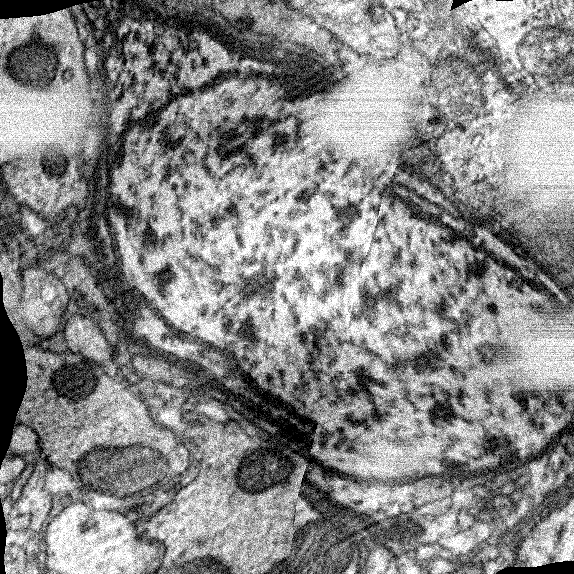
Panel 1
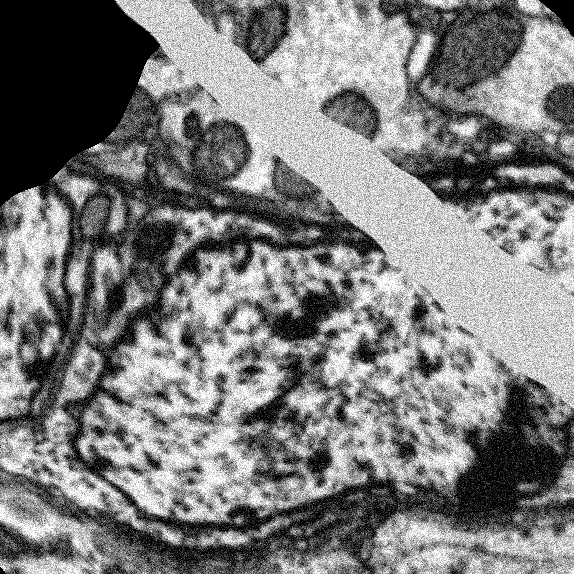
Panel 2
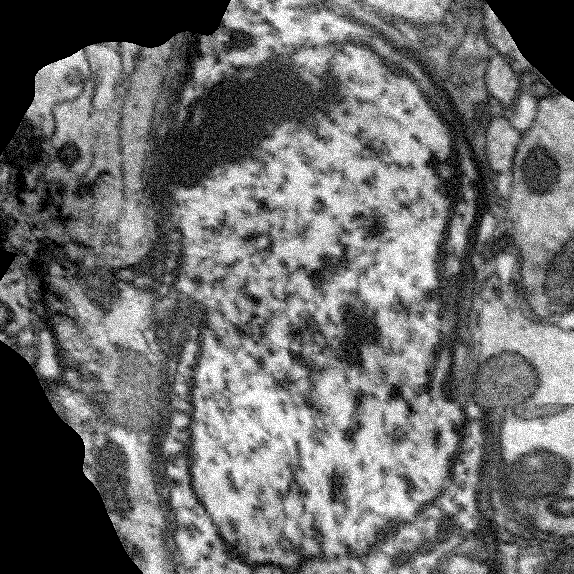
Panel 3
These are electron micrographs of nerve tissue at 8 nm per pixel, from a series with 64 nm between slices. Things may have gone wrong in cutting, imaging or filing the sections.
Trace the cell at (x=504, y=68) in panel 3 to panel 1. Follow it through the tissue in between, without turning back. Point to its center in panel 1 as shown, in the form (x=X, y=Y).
(x=42, y=304)

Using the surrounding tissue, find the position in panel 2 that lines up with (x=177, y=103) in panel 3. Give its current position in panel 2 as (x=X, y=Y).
(x=546, y=507)

